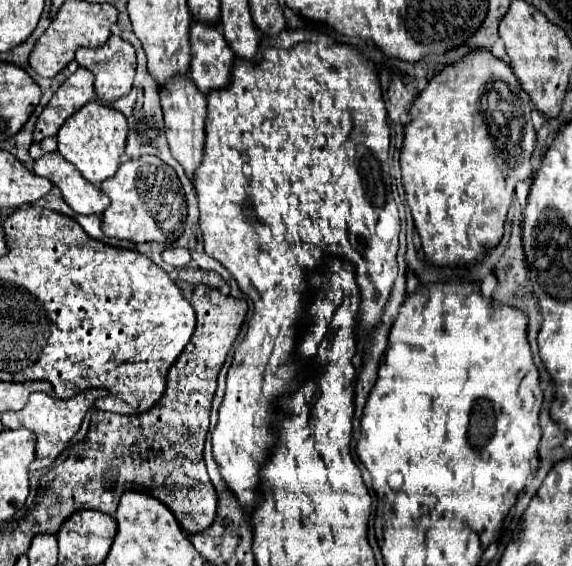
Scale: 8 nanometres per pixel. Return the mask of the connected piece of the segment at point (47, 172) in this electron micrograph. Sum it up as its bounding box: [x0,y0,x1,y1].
[34,152,110,214]

